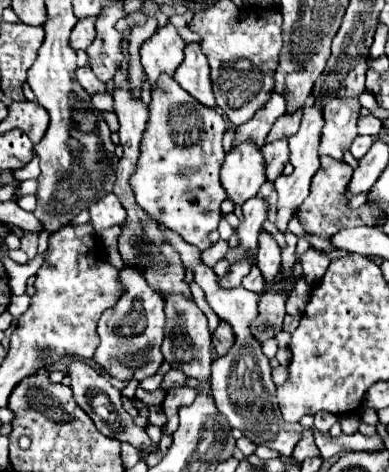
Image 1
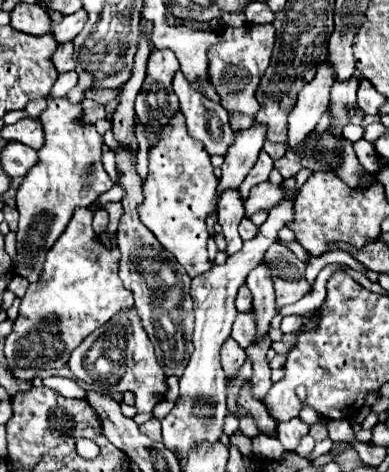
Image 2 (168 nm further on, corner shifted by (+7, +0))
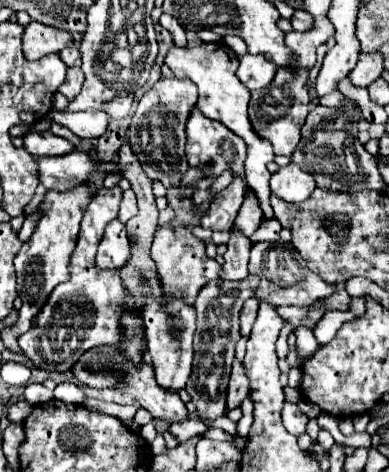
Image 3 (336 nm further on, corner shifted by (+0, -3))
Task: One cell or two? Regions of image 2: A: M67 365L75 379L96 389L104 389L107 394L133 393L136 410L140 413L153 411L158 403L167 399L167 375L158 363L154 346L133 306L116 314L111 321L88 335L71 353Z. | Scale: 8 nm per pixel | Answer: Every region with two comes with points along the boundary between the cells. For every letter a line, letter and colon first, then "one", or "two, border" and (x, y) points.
A: one

